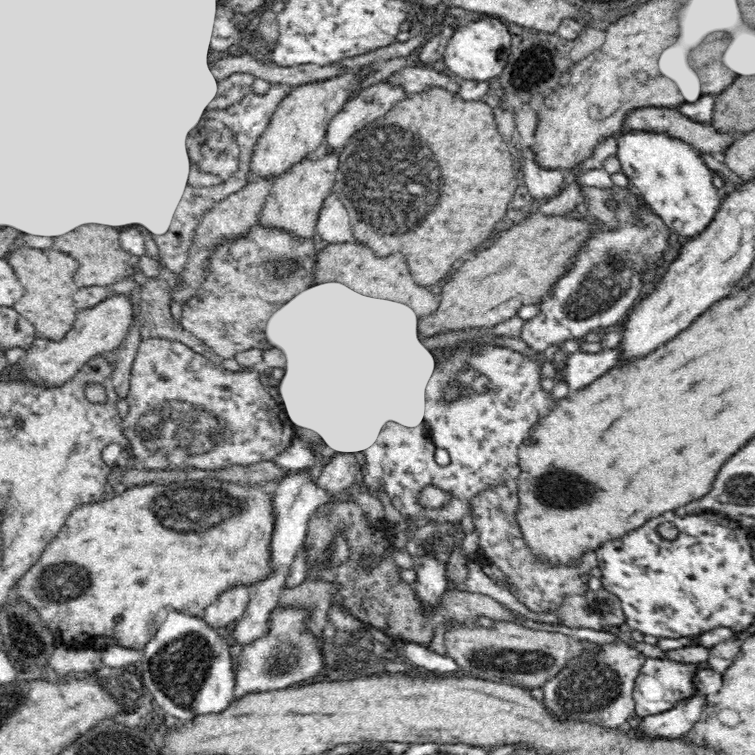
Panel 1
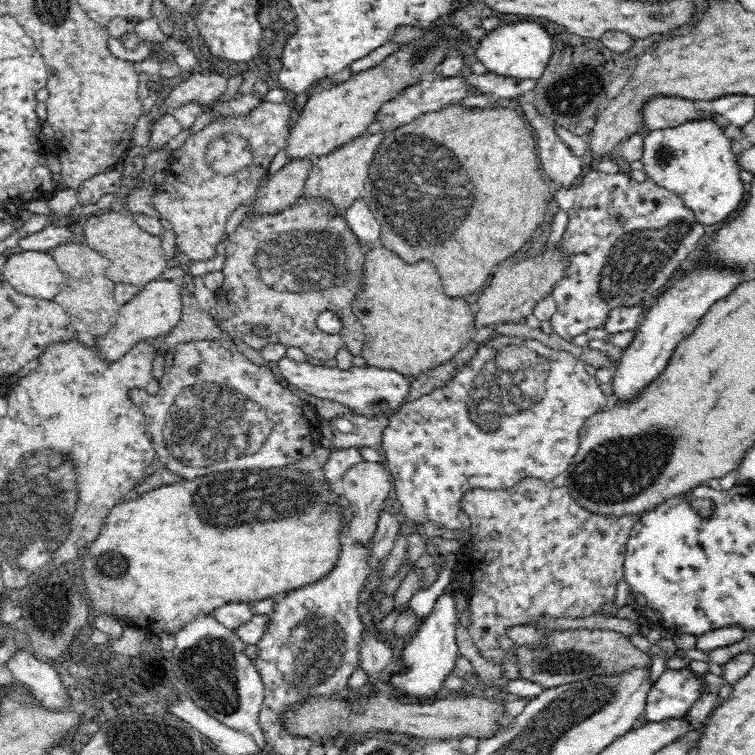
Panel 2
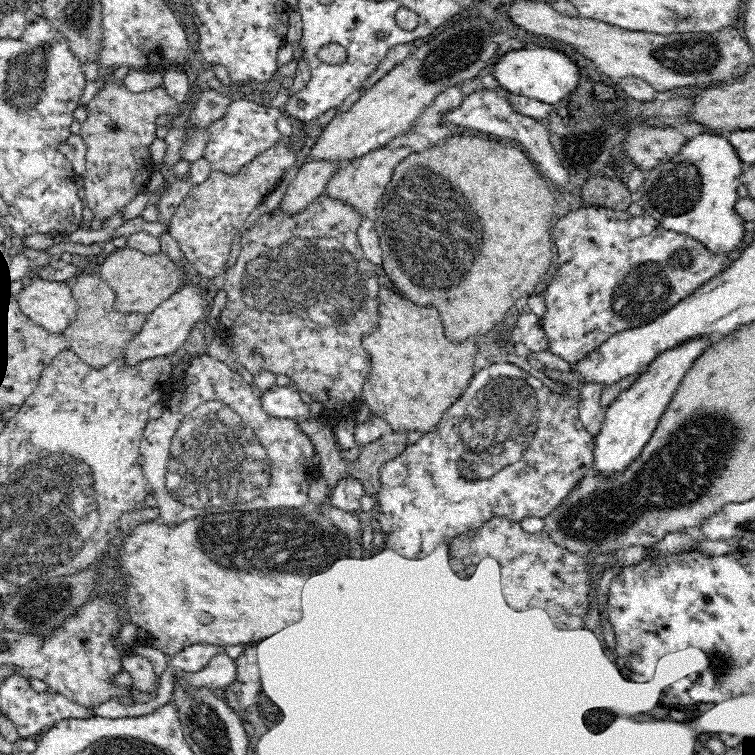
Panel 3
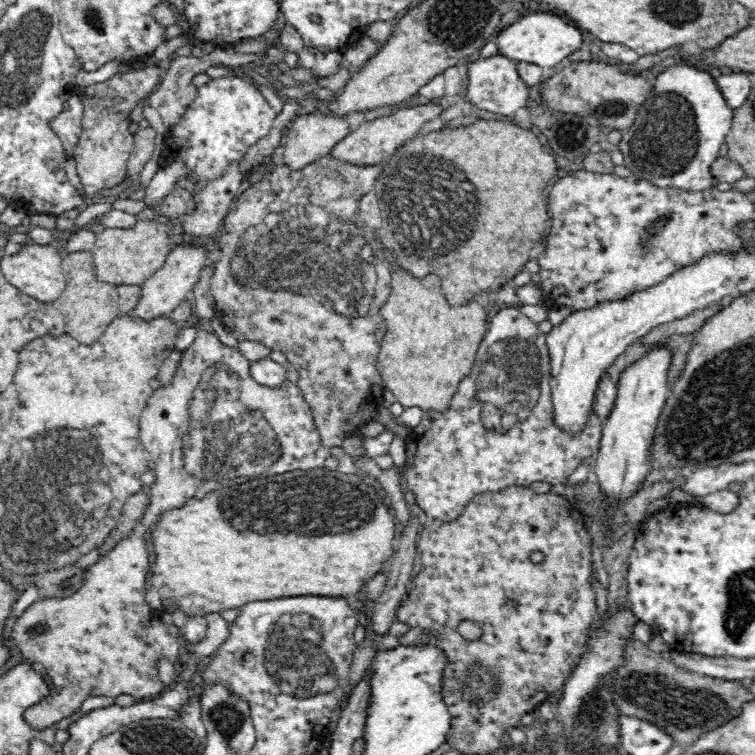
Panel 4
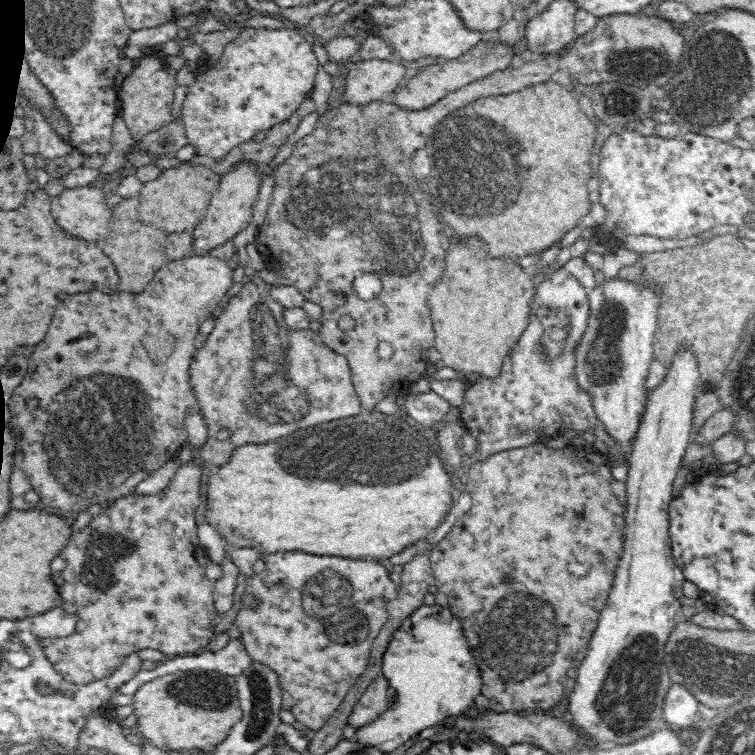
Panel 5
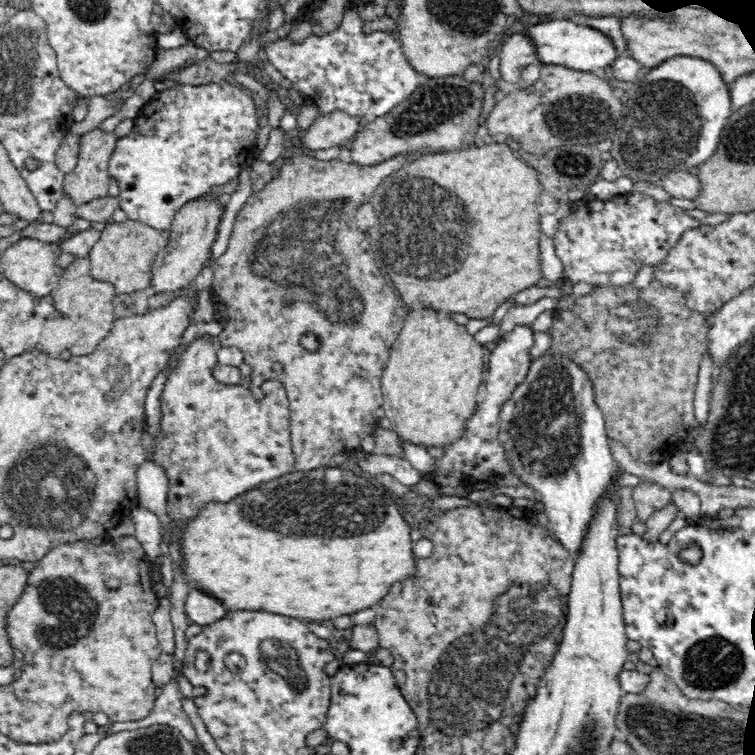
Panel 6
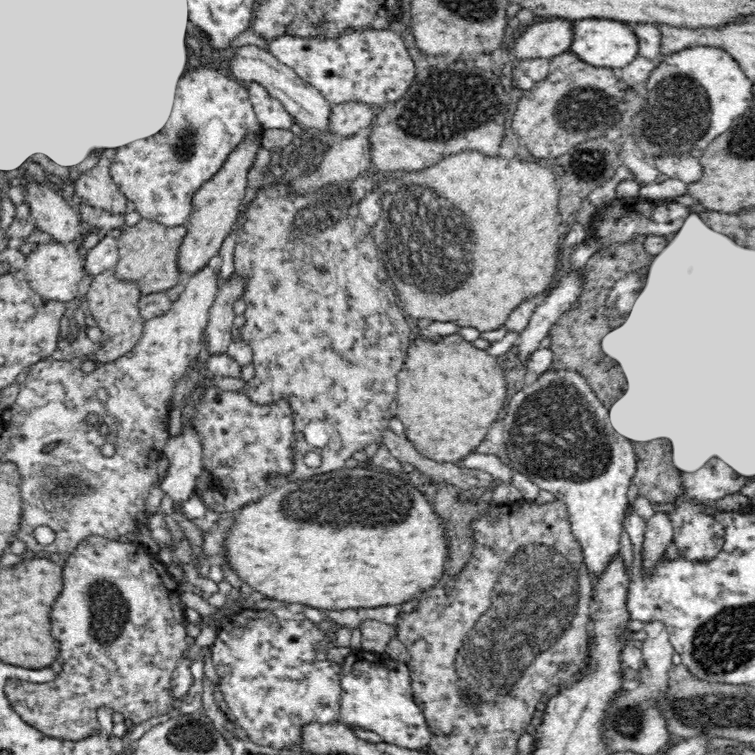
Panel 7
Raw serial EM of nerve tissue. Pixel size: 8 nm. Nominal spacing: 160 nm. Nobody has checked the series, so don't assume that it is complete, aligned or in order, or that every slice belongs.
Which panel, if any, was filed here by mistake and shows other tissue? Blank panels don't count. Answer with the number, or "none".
none

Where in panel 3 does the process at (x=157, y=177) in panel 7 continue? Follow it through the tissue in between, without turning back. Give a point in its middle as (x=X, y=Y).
(x=250, y=129)

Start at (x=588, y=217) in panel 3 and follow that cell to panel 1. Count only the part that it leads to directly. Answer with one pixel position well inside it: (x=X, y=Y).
(x=607, y=279)

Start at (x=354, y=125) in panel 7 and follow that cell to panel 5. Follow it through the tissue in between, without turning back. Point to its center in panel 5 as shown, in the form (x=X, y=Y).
(x=366, y=82)

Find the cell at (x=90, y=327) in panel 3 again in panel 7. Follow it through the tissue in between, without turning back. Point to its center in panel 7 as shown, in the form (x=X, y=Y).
(x=114, y=306)

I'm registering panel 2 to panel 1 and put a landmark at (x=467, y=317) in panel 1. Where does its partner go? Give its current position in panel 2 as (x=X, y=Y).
(x=496, y=321)

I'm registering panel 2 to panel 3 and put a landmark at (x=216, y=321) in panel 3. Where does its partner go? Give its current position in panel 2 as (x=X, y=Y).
(x=213, y=298)

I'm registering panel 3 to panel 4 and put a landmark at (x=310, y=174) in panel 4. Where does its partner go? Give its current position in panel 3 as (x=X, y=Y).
(x=317, y=202)

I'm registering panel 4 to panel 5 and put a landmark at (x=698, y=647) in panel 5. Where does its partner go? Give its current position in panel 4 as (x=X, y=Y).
(x=662, y=691)

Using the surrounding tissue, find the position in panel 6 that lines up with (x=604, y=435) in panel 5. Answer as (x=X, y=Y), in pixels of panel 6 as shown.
(x=549, y=491)

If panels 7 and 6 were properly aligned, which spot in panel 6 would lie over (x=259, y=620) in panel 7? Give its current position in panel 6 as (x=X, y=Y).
(x=242, y=632)

